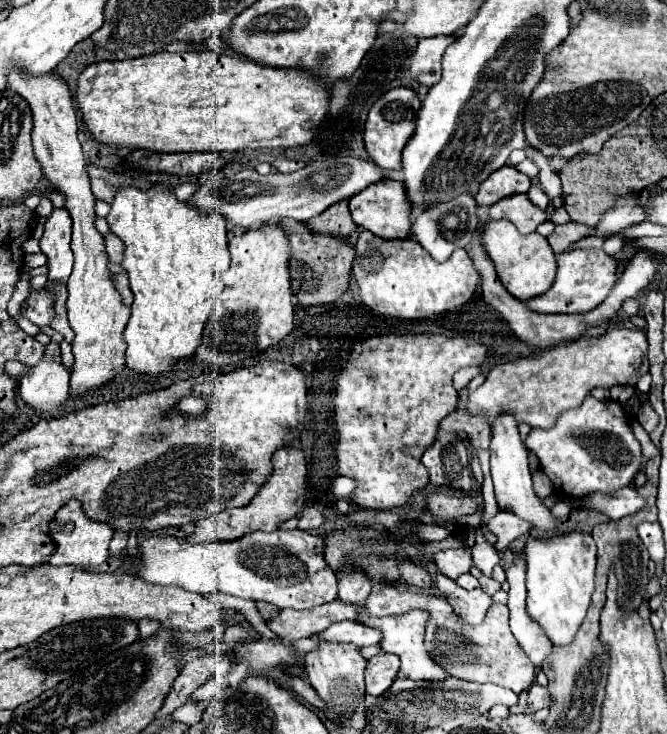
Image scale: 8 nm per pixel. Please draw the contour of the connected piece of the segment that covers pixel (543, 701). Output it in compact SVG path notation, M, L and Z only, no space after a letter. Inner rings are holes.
M532 684L530 690L528 690L528 704L534 708L534 710L542 710L546 708L550 702L550 696L548 696L548 690L538 686L538 684Z

